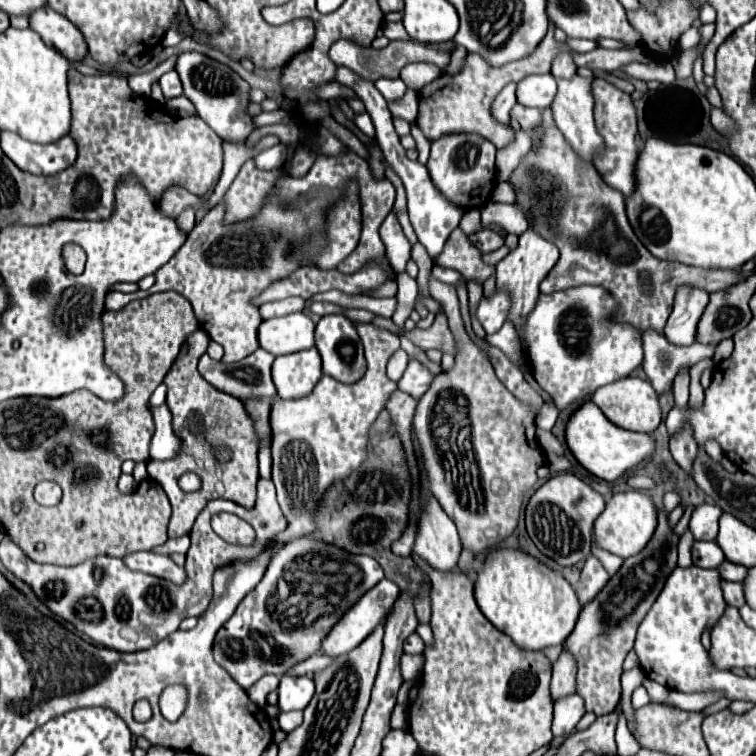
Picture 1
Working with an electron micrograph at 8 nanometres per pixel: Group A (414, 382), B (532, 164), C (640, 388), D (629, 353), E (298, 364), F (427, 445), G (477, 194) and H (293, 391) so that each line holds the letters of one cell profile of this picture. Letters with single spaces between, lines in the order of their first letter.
A
B
C
D
E H
F
G

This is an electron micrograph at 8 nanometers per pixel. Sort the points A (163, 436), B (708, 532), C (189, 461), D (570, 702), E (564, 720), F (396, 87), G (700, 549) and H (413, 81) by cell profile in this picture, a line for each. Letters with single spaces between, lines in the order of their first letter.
A
B
C
D E
F
G
H

